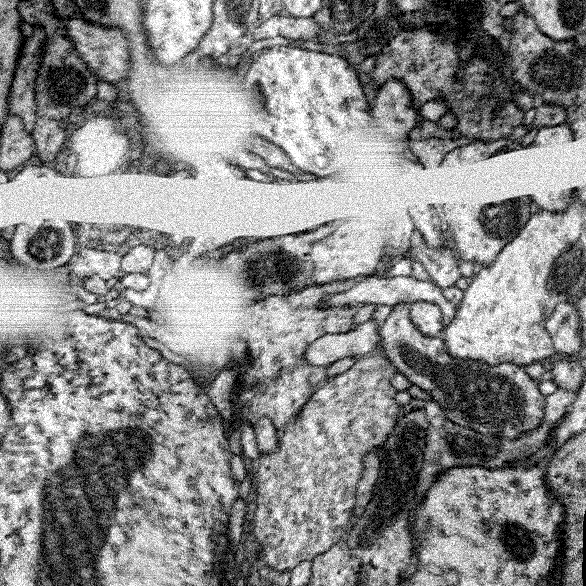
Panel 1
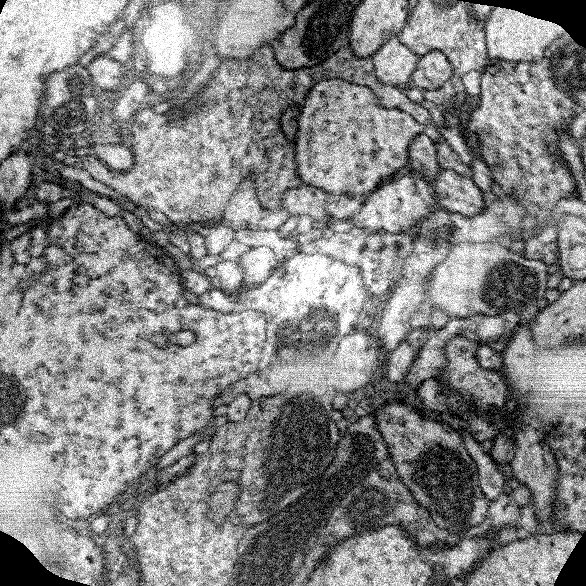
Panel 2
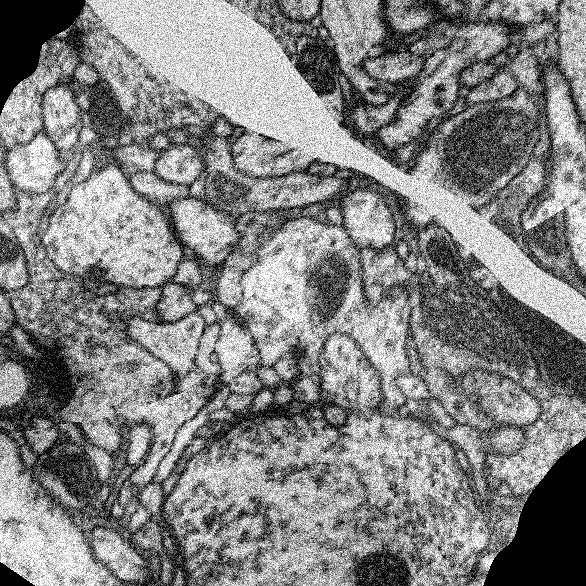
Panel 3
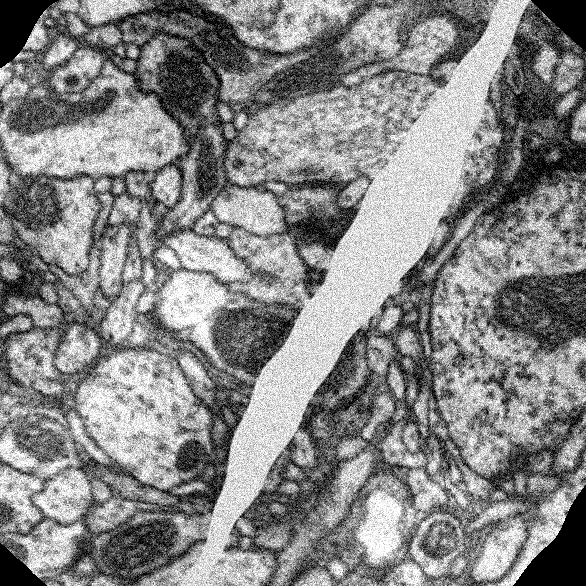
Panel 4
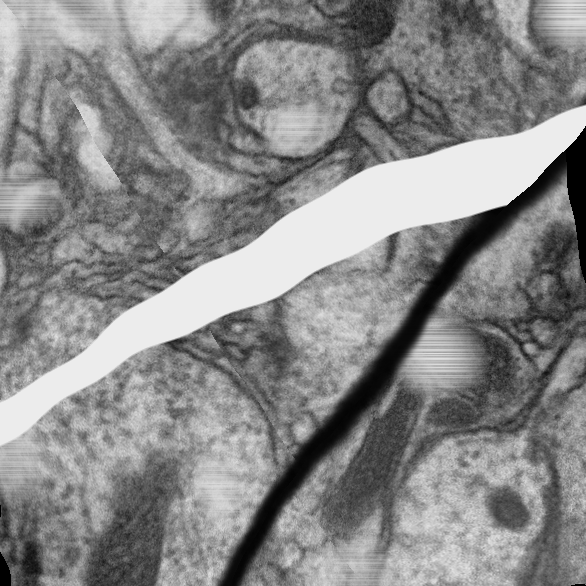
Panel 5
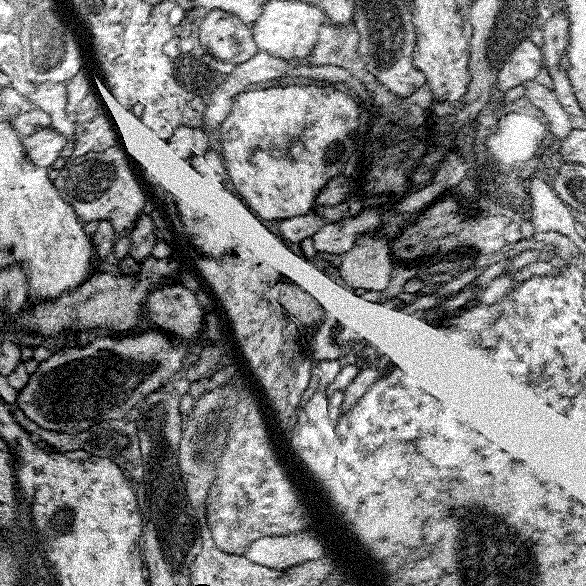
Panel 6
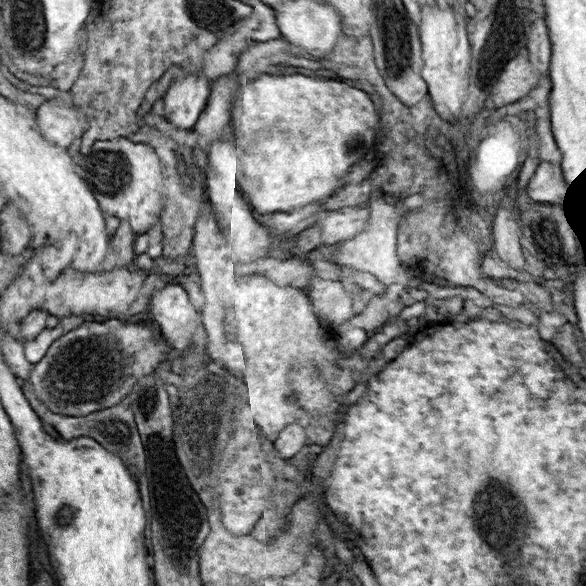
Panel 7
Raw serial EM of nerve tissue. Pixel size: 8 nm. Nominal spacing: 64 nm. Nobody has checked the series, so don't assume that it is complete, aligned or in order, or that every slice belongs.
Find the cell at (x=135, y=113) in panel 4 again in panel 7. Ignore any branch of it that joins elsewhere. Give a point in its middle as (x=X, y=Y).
(x=33, y=174)

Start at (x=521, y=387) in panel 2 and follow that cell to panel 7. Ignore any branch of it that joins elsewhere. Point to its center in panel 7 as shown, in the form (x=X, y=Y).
(x=54, y=259)

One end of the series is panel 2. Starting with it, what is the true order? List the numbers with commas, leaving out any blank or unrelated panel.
2, 3, 7, 6, 5, 1, 4

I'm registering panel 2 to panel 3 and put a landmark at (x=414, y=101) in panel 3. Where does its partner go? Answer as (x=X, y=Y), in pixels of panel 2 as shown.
(x=479, y=399)

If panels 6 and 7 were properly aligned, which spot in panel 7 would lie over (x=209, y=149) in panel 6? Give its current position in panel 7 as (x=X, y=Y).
(x=212, y=98)

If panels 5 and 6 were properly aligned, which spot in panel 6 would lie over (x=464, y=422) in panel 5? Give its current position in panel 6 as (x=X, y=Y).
(x=95, y=446)

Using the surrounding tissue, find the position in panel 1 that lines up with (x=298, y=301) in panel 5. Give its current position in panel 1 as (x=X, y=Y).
(x=266, y=310)

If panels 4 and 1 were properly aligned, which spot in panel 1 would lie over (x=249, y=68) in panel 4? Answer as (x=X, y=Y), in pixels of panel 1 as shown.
(x=445, y=444)

